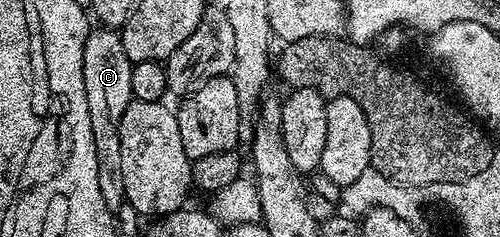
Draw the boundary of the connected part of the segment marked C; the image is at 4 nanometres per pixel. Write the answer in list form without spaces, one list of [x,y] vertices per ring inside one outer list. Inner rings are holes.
[[[98,29],[90,31],[87,42],[84,44],[84,86],[91,117],[92,136],[95,138],[96,161],[99,165],[99,192],[109,212],[117,214],[127,202],[126,186],[123,183],[122,143],[119,142],[118,126],[133,99],[131,90],[133,64],[127,58],[120,33],[114,29]]]

